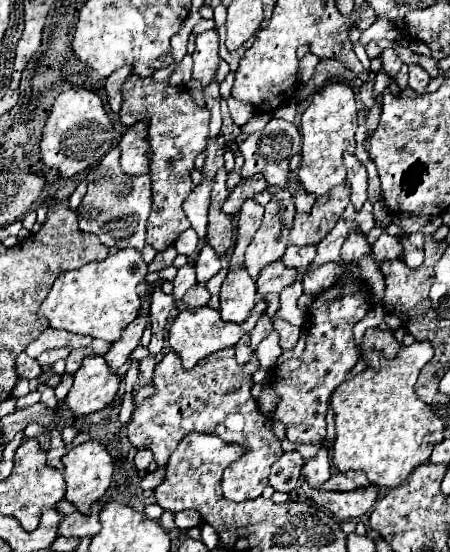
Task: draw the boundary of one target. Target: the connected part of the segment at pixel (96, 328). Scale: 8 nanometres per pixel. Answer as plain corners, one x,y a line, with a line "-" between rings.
120,249
106,261
84,265
76,271
62,273
52,285
46,301
40,305
38,315
46,317
54,329
64,329
78,335
90,335
114,343
122,331
138,317
142,309
136,285
148,275
148,263
136,249

